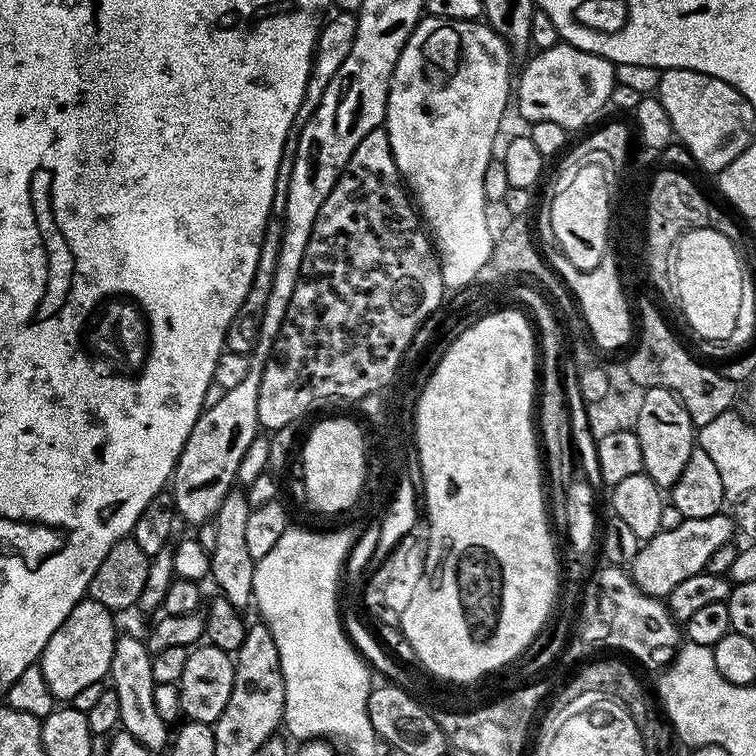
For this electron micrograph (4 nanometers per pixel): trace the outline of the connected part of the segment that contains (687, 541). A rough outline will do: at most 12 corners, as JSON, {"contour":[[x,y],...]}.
{"contour":[[727,514],[683,520],[641,543],[640,591],[666,598],[733,543]]}

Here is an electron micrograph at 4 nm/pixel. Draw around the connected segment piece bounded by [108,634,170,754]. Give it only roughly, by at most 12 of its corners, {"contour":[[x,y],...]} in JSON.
{"contour":[[117,635],[108,676],[119,727],[149,753],[169,747],[154,706],[152,658]]}

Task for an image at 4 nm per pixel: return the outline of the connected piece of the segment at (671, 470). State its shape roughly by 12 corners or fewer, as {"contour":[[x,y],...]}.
{"contour":[[647,389],[634,431],[643,472],[671,490],[694,447],[684,403]]}

